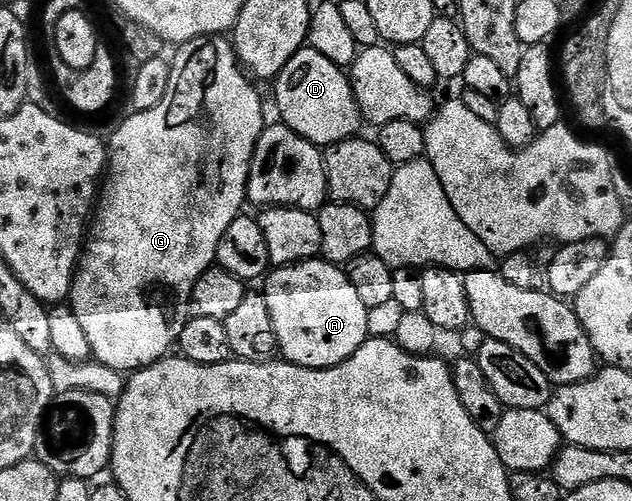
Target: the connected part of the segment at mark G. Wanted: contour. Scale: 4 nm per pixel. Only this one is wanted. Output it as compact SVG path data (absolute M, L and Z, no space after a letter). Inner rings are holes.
M221 35L196 37L185 42L176 52L177 54L171 57L171 87L167 87L163 103L159 103L159 107L151 107L151 111L130 112L129 118L114 131L113 138L108 138L107 172L103 177L103 188L95 201L95 212L87 229L87 240L84 242L83 252L73 275L73 287L67 298L68 304L73 306L75 316L83 326L83 332L91 342L92 360L126 375L145 369L156 361L170 356L179 335L183 335L183 327L191 316L195 283L199 283L199 279L207 270L214 268L219 251L219 239L223 239L223 231L232 229L234 223L242 216L241 208L246 208L245 192L249 178L249 164L255 155L255 143L267 124L261 93L256 89L258 86L242 69L241 62L237 59L237 52L233 50L232 40Z

